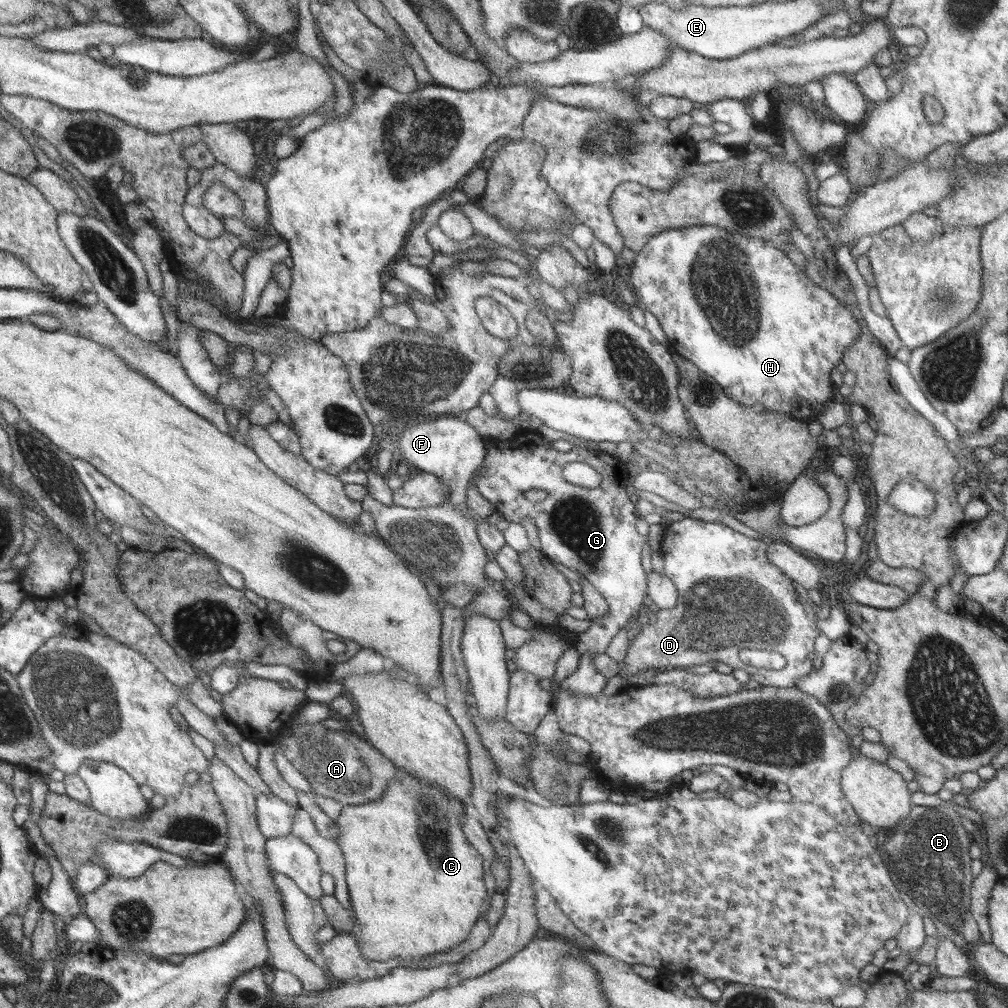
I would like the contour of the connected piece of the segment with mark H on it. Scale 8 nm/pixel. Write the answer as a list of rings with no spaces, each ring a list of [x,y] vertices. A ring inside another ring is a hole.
[[[714,225],[667,230],[653,237],[645,248],[635,255],[631,269],[630,284],[636,291],[637,304],[658,319],[668,337],[670,349],[689,359],[701,372],[709,375],[734,401],[754,411],[776,411],[807,423],[816,420],[826,400],[830,400],[830,390],[832,390],[830,372],[836,368],[840,360],[843,360],[845,353],[858,341],[862,333],[861,324],[858,323],[856,316],[848,307],[843,306],[837,295],[833,295],[825,287],[818,286],[788,254],[774,246],[773,242],[760,237],[742,236],[742,233],[728,232]]]

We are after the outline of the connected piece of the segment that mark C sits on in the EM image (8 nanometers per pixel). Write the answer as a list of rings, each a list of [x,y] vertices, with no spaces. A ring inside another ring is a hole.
[[[399,770],[400,780],[390,783],[388,791],[380,801],[367,802],[358,806],[344,805],[340,816],[335,821],[339,827],[340,837],[335,842],[338,844],[340,851],[345,859],[346,886],[352,911],[355,913],[355,925],[361,929],[360,935],[355,935],[360,943],[362,954],[370,961],[386,961],[390,958],[402,959],[402,961],[422,961],[424,957],[434,956],[436,953],[446,952],[448,949],[457,948],[462,941],[468,940],[472,934],[472,929],[477,925],[476,920],[480,916],[480,902],[486,896],[484,888],[484,862],[482,856],[476,852],[477,848],[466,838],[462,827],[462,818],[466,814],[465,804],[456,798],[449,798],[447,792],[442,792],[441,788],[433,786],[426,780],[419,780],[414,775]]]

